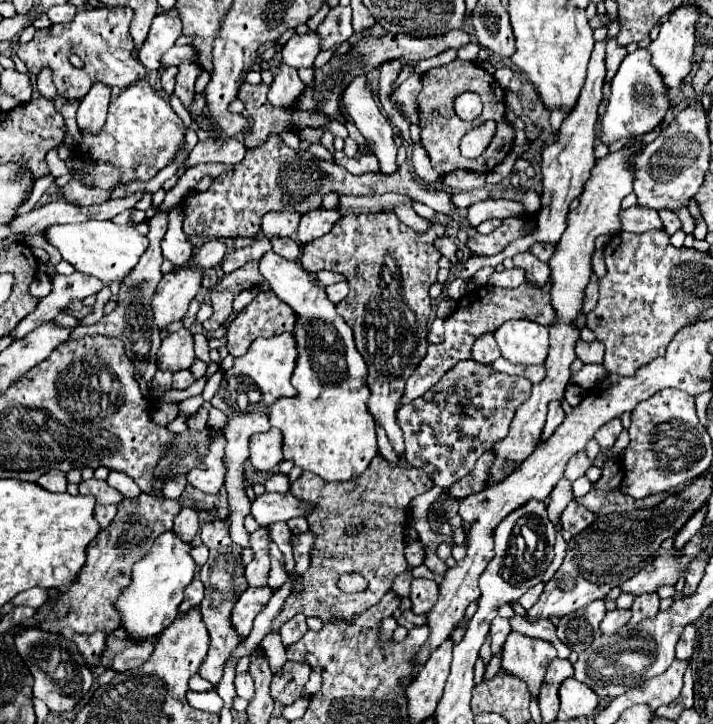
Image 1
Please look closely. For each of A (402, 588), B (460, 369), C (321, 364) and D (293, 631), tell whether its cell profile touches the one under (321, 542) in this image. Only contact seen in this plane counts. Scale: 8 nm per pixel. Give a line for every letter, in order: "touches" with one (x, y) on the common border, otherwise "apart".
A: touches (397, 576)
B: touches (419, 467)
C: touches (345, 480)
D: touches (291, 618)

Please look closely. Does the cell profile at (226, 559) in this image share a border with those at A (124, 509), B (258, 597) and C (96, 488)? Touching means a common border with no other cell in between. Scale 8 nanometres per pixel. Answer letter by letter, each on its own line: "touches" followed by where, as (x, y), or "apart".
A: apart
B: touches (231, 612)
C: apart

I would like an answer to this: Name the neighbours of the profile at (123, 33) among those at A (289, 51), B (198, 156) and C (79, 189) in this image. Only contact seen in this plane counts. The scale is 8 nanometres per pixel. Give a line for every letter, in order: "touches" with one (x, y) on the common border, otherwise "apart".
A: apart
B: apart
C: touches (133, 84)

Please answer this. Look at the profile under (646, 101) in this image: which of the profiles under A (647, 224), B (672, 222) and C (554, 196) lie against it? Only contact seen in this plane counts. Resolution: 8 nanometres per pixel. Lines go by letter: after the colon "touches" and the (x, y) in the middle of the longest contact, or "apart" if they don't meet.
A: apart
B: apart
C: touches (596, 133)

